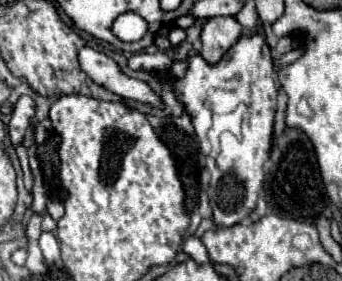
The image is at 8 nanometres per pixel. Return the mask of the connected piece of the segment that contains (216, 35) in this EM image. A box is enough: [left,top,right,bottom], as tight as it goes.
[201,17,241,63]

